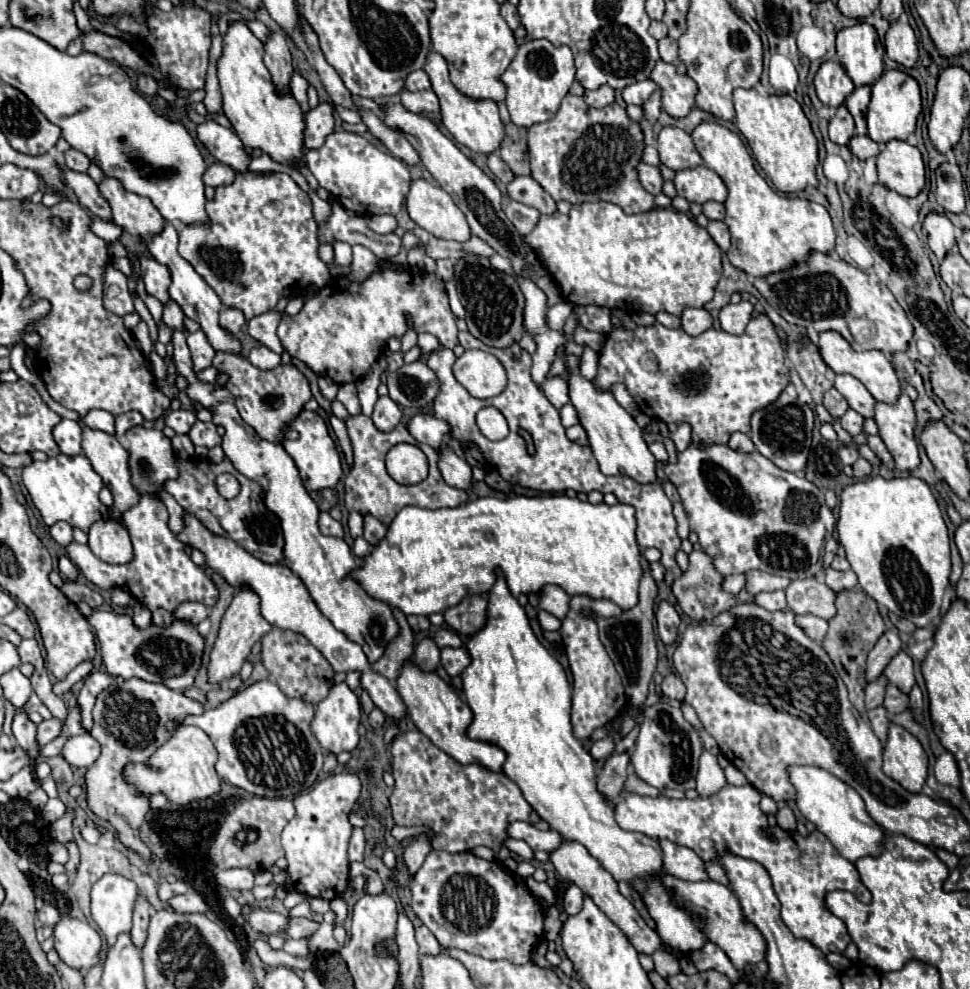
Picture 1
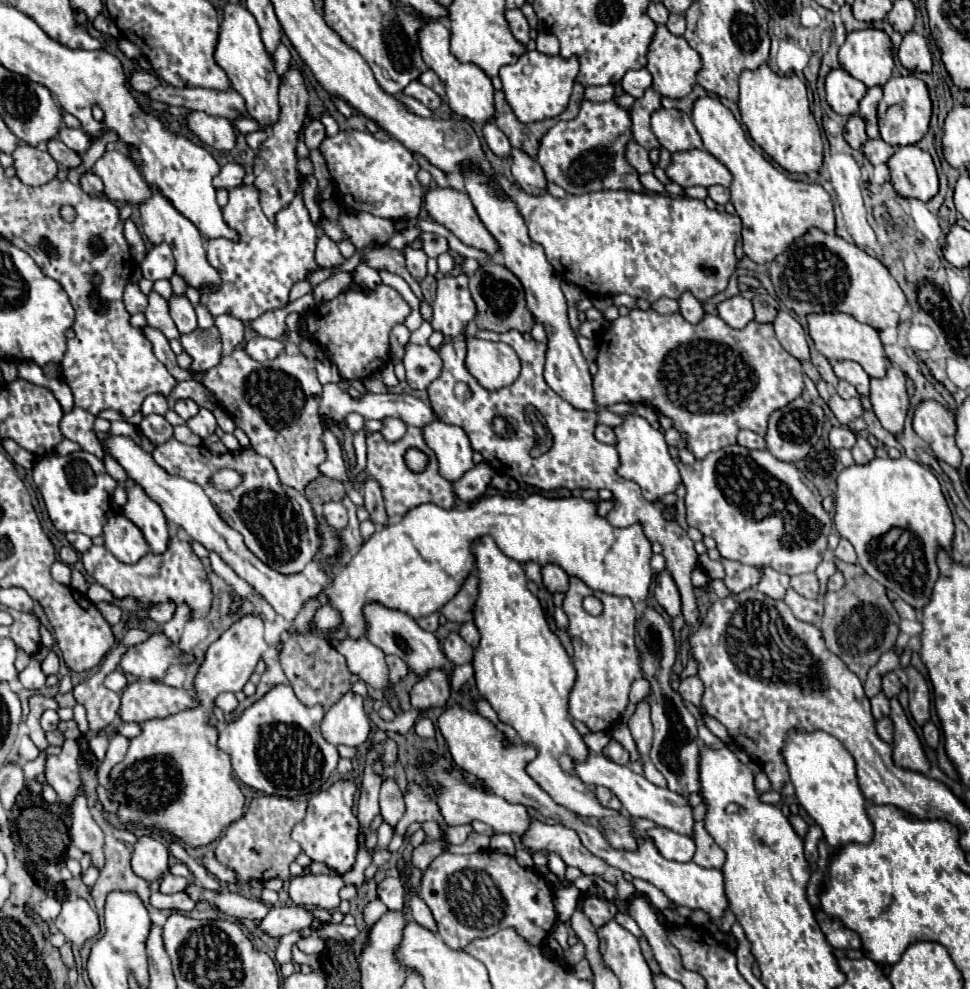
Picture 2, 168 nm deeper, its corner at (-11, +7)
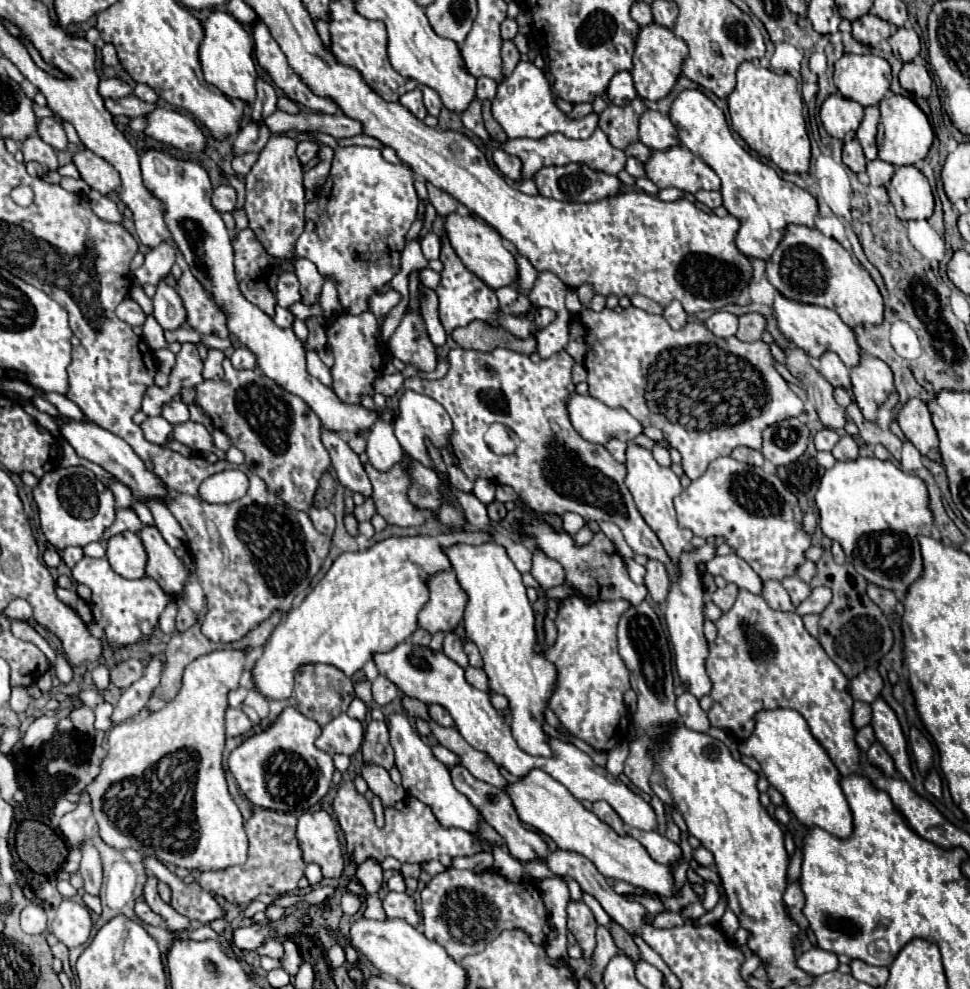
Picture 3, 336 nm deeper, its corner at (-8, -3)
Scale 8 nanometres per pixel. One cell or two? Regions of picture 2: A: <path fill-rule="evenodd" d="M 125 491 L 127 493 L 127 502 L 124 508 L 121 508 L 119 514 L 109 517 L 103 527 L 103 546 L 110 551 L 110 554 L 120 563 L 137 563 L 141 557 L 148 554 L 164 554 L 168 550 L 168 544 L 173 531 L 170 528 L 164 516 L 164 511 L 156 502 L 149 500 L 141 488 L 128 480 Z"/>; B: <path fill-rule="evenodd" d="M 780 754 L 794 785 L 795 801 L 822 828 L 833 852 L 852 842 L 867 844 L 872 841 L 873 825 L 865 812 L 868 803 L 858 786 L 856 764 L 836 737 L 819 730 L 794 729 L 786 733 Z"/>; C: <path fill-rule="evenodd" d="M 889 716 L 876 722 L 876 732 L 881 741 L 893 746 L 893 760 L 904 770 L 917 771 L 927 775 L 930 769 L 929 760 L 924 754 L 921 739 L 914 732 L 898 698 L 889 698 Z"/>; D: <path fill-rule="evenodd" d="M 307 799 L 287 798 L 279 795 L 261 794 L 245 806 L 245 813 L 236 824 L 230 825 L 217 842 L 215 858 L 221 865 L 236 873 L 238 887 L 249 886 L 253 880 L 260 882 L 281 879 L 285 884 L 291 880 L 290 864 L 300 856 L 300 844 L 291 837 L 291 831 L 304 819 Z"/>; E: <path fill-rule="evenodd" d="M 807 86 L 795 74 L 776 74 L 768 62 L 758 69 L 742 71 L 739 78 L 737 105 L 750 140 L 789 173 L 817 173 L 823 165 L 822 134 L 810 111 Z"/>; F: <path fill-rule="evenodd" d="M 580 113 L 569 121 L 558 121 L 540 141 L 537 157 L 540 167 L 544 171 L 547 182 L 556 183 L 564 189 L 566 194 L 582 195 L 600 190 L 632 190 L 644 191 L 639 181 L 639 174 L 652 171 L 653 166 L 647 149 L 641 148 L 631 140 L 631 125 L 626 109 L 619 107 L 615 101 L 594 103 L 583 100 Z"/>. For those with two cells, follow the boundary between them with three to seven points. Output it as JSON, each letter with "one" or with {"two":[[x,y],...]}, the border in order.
{"A":{"two":[[120,513],[142,533],[151,551]]},"B":"one","C":{"two":[[889,716],[892,725],[892,744]]},"D":"one","E":"one","F":{"two":[[630,139],[624,147],[624,158],[638,174]]}}

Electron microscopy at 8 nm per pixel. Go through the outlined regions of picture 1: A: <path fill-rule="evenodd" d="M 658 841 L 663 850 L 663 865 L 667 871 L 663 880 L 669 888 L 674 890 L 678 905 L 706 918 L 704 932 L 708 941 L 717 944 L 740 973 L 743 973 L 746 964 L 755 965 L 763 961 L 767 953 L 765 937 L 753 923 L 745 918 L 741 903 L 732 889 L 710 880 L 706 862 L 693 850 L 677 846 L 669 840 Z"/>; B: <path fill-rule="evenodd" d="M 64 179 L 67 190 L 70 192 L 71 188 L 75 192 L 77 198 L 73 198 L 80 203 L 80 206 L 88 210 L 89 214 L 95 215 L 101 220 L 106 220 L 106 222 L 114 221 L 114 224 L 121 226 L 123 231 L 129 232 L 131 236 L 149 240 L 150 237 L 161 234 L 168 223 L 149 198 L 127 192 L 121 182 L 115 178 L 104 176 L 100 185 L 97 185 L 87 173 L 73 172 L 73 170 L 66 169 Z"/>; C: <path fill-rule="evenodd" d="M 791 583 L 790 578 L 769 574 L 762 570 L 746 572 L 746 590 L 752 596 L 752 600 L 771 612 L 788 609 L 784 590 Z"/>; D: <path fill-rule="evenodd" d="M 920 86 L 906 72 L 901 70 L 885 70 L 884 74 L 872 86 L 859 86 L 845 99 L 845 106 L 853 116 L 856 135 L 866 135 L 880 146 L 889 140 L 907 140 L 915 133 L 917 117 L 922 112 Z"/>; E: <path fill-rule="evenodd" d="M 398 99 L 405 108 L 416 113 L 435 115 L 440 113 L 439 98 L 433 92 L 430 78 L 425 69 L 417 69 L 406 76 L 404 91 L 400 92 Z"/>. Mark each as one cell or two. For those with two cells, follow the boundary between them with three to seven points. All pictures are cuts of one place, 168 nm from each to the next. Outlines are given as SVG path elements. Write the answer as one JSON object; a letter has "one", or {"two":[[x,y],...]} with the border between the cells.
{"A":{"two":[[667,873],[687,881],[709,880]]},"B":{"two":[[99,185],[98,190],[108,203],[112,220]]},"C":{"two":[[783,591],[780,589],[760,591],[752,597]]},"D":{"two":[[872,86],[869,103],[865,112],[866,134]]},"E":{"two":[[431,89],[417,90],[404,90]]}}

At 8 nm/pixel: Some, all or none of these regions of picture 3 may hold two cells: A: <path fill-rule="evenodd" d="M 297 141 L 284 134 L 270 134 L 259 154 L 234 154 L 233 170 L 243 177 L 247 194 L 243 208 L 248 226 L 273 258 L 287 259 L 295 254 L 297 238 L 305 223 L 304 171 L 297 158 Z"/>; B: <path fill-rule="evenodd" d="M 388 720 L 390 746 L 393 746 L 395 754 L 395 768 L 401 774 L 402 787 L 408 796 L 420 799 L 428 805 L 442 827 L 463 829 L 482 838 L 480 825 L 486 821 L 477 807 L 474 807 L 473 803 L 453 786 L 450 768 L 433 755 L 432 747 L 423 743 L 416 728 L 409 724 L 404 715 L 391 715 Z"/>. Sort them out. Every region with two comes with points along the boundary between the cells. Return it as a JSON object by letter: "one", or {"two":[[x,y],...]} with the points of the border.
{"A":{"two":[[258,154],[256,161],[243,177]]},"B":"one"}

